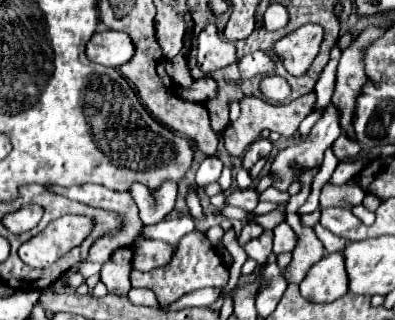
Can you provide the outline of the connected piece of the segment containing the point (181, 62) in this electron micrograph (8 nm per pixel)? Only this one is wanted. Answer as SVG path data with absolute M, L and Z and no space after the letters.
M187 33L184 38L184 46L178 56L172 58L171 64L166 64L166 70L174 83L188 87L194 79L190 75L187 66L187 54L191 48L191 34Z

